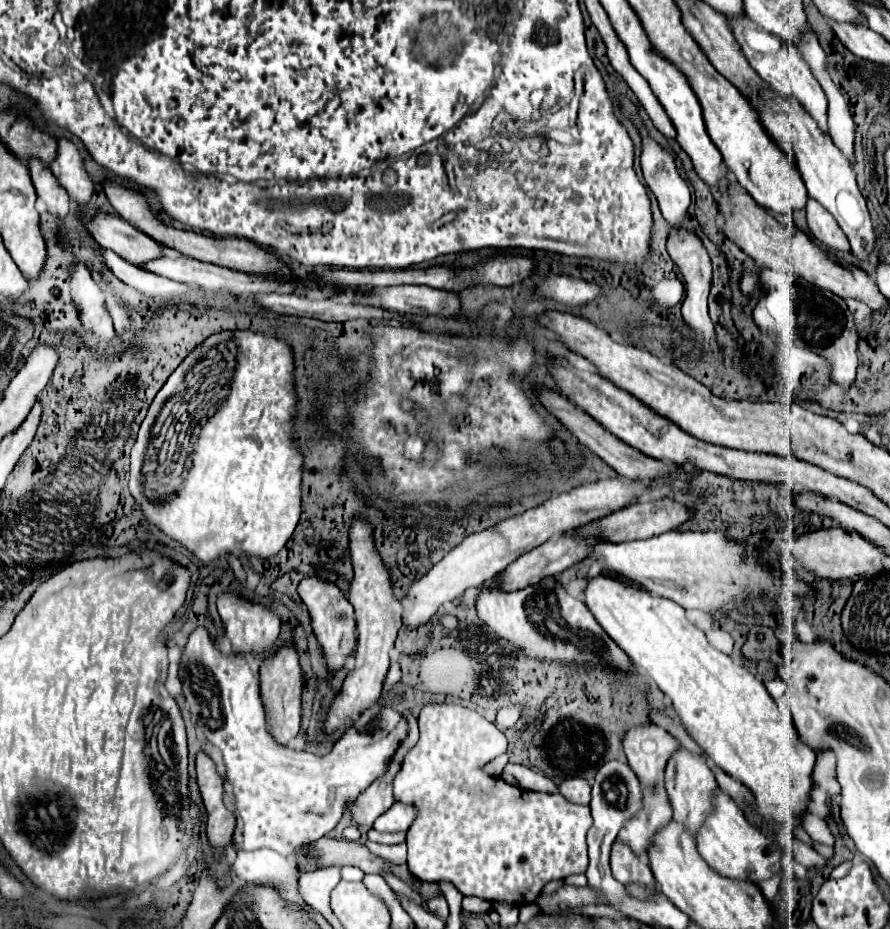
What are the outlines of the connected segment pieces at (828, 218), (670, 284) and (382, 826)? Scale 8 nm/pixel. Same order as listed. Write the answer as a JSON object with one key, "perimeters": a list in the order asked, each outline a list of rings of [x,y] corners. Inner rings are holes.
{"perimeters":[[[[808,199],[806,215],[808,215],[810,233],[814,235],[814,239],[818,239],[822,245],[834,251],[850,251],[844,231],[840,229],[840,225],[836,225],[836,219],[832,219],[832,215],[824,211],[824,207],[820,207],[820,203],[816,203],[814,199]]],[[[664,279],[656,283],[656,287],[652,289],[652,297],[666,309],[676,305],[682,299],[682,295],[684,295],[684,285],[678,279]]],[[[396,801],[384,815],[374,823],[376,831],[406,831],[416,819],[416,807]]]]}

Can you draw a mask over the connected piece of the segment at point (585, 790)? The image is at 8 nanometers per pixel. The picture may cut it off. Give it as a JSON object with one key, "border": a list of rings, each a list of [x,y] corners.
{"border":[[[564,779],[558,791],[572,803],[578,803],[578,805],[590,803],[590,785],[584,779]]]}

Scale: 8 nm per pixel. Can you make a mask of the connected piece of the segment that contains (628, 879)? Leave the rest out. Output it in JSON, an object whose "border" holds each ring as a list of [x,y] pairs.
{"border":[[[624,843],[612,845],[610,867],[612,867],[614,879],[622,881],[624,885],[638,883],[638,885],[652,887],[652,883],[654,883],[654,875],[650,871],[648,863],[644,859],[636,859],[636,855],[632,855],[630,847],[624,847]]]}

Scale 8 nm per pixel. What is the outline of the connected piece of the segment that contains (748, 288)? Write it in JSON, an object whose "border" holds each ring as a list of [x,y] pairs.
{"border":[[[746,271],[744,277],[742,277],[742,281],[740,281],[740,289],[742,289],[742,293],[750,297],[750,295],[752,295],[752,289],[754,289],[756,283],[758,283],[758,273]]]}

